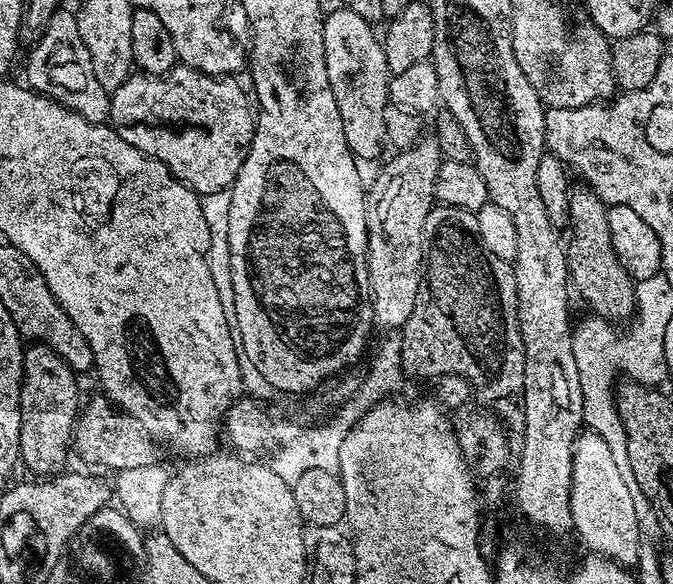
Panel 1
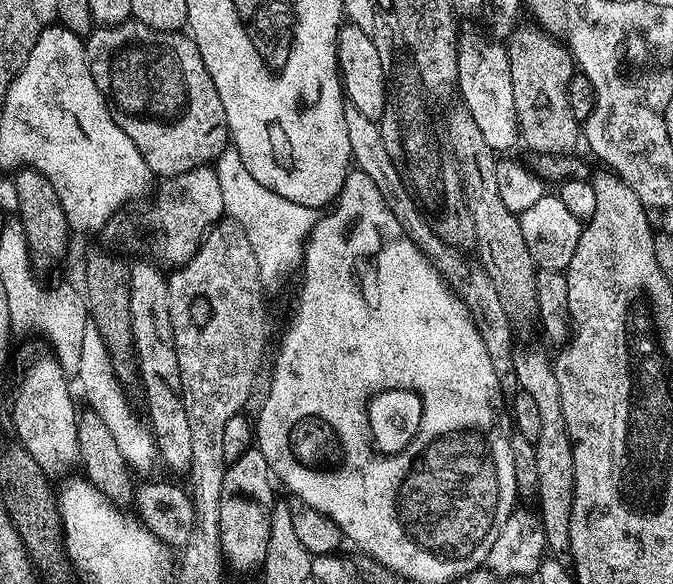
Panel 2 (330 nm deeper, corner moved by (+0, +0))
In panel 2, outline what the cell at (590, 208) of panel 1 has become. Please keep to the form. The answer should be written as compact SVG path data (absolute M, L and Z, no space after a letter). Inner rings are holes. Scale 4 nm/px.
M539 26L531 27L517 27L506 44L523 147L528 152L546 155L575 153L576 143L582 140L582 124L570 114L568 83L574 75L572 54L557 37Z

